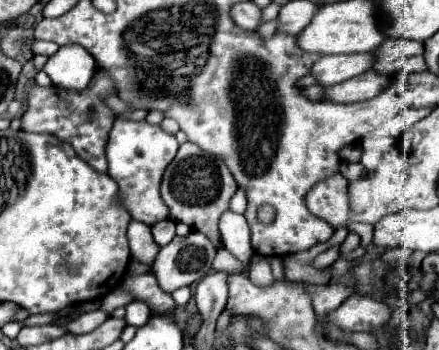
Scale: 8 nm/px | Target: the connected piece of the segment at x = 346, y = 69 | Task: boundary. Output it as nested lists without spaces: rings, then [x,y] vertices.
[[[352,53],[352,55],[324,55],[314,63],[312,75],[324,85],[336,85],[366,73],[374,65],[374,53]]]

